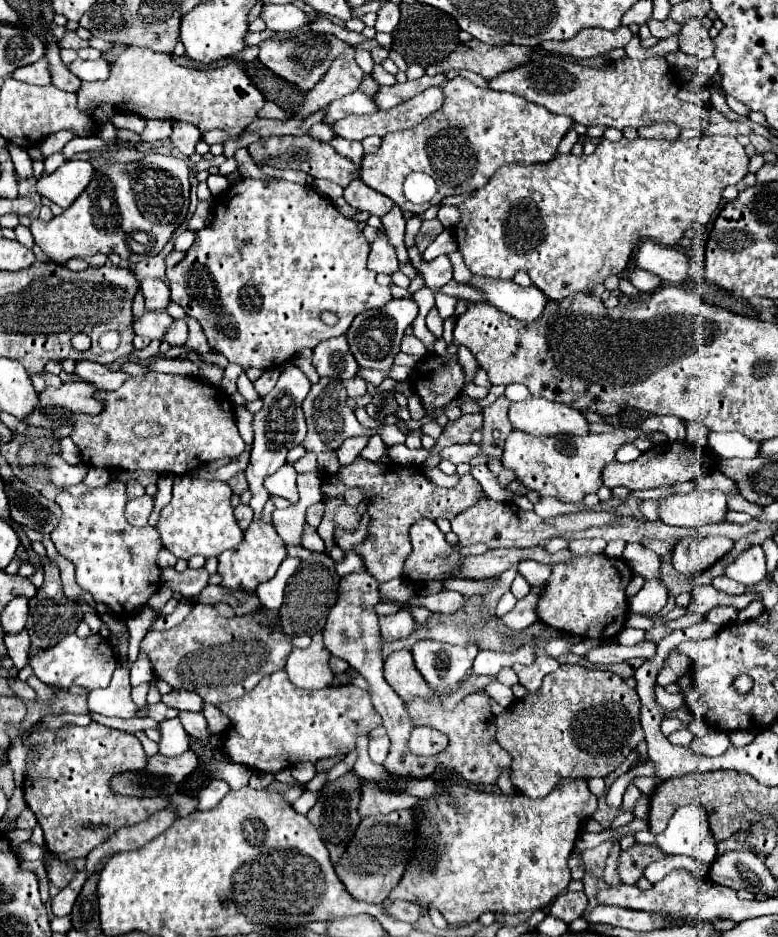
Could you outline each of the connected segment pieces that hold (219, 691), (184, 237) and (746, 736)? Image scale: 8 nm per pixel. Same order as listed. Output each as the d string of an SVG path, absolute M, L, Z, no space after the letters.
M194 603L190 615L180 625L168 631L148 631L146 637L142 639L140 649L150 657L152 669L158 679L170 683L172 689L196 691L204 701L218 705L222 701L230 701L246 695L260 683L262 677L284 669L286 659L294 647L290 643L290 635L284 635L280 629L276 609L258 607L248 613L234 613L232 617L224 617L212 605Z
M184 231L184 233L174 237L174 249L176 251L186 251L192 245L192 241L194 241L194 233L192 231Z
M732 731L730 733L730 741L732 741L734 747L748 745L752 739L754 739L754 733L752 731Z

